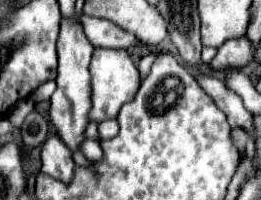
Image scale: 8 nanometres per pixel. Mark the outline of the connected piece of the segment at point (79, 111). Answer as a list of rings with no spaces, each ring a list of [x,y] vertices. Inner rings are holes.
[[[62,16],[60,22],[60,34],[58,34],[58,76],[56,76],[56,92],[52,94],[52,106],[50,106],[50,122],[54,124],[56,132],[64,142],[70,146],[70,150],[80,150],[80,144],[84,142],[84,128],[88,124],[88,110],[90,110],[90,56],[94,52],[94,46],[86,38],[80,18],[66,18]]]

